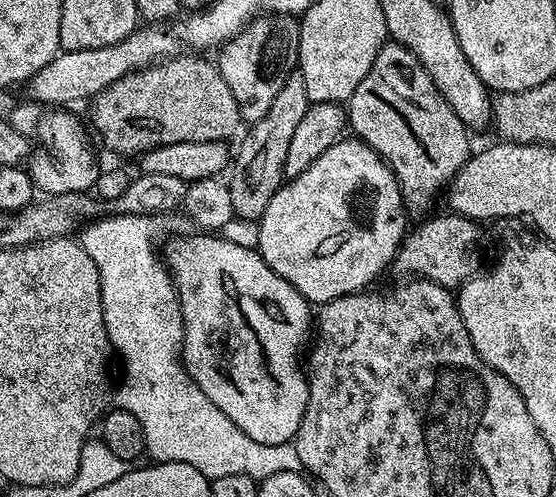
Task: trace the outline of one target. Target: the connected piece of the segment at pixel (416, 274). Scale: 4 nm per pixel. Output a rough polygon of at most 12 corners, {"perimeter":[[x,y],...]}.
{"perimeter":[[426,217],[391,267],[456,291],[474,277],[480,225]]}

